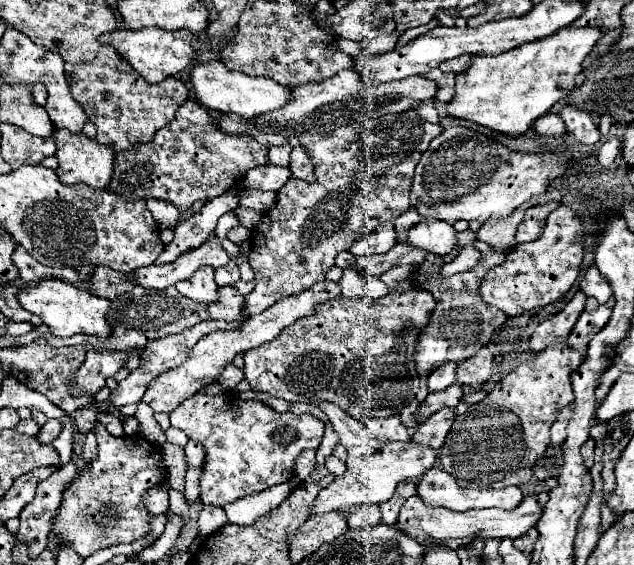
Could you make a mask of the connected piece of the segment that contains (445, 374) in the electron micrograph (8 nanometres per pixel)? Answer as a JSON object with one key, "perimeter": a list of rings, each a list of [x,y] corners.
{"perimeter":[[[453,361],[441,365],[439,369],[433,369],[431,375],[428,376],[429,391],[441,391],[445,389],[445,385],[453,385],[455,375],[457,375],[457,363],[453,363]]]}

